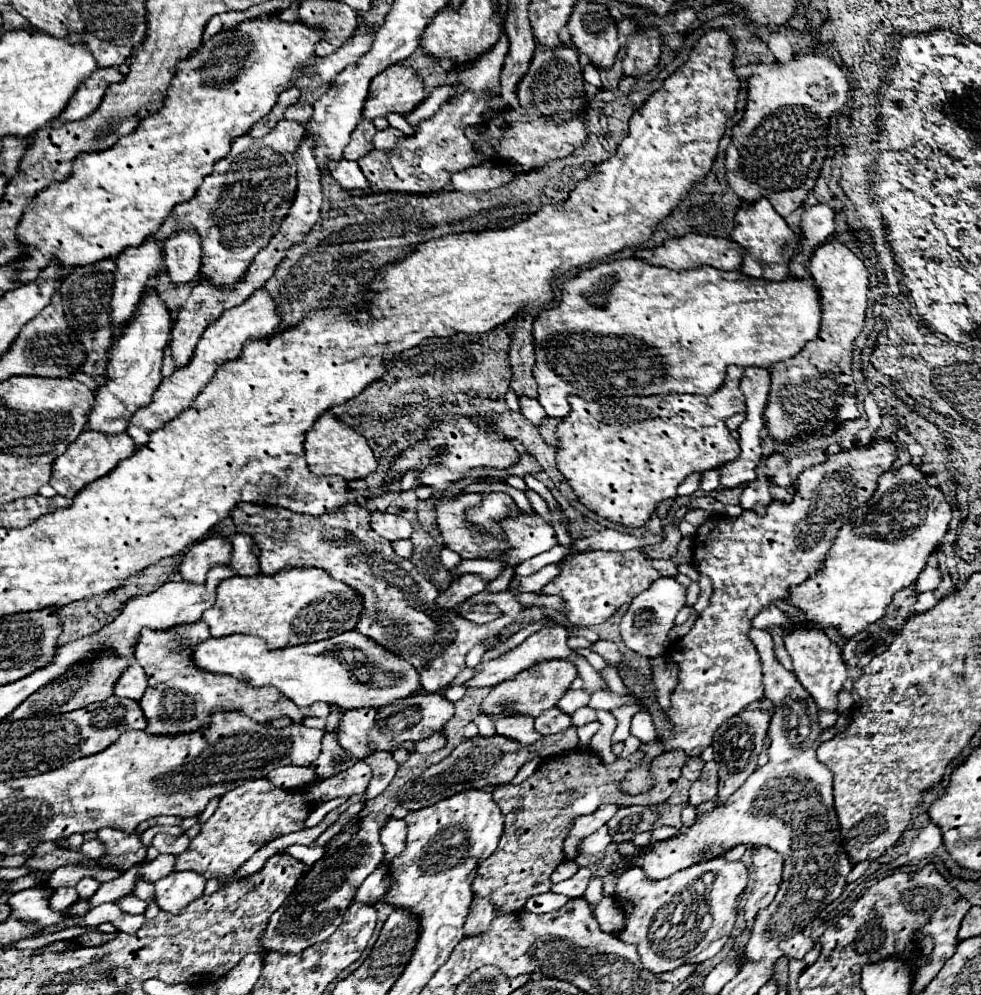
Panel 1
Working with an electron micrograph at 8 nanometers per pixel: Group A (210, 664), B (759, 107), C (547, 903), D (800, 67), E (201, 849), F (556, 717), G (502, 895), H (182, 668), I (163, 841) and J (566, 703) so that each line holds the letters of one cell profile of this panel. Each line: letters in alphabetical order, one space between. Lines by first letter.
A
B D
C
E
F
G
H
I
J

